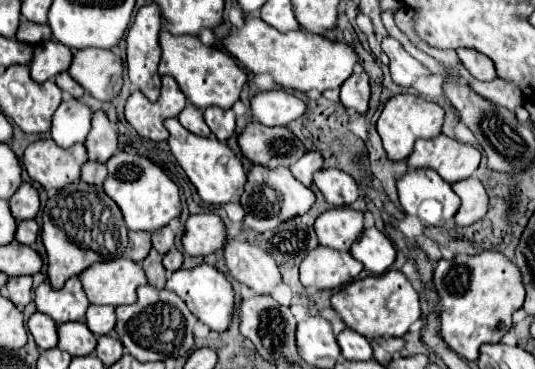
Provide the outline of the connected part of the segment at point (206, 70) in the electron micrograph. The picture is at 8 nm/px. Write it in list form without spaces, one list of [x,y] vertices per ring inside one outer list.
[[[166,30],[160,32],[160,46],[162,46],[162,60],[158,72],[162,76],[164,74],[174,76],[188,102],[192,102],[202,110],[210,106],[228,110],[234,106],[234,102],[240,100],[240,92],[248,76],[244,70],[240,70],[240,66],[234,62],[232,56],[228,56],[218,48],[204,46],[198,40],[198,36],[172,36]]]

